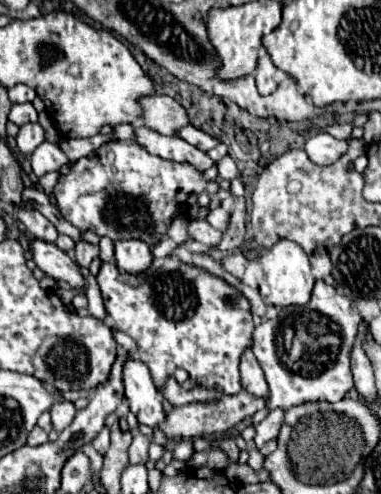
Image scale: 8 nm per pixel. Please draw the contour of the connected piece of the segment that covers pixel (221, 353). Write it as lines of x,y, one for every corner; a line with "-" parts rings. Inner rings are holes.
161,258
153,260
151,270
147,274
131,276
121,274
115,264
105,262
97,274
97,284
101,288
105,310
113,318
113,328
129,334
139,348
139,360
147,364
151,378
155,386
161,390
165,384
165,378
175,372
175,368
185,368
191,378
195,378
199,384
213,388
217,386
225,394
235,394
241,390
239,382
239,358
247,346
251,346
251,334
253,334
253,320
247,298
229,284
221,282
219,278
213,278
211,274
205,274
203,270
197,270
193,266
185,266
183,262
177,262
177,258

